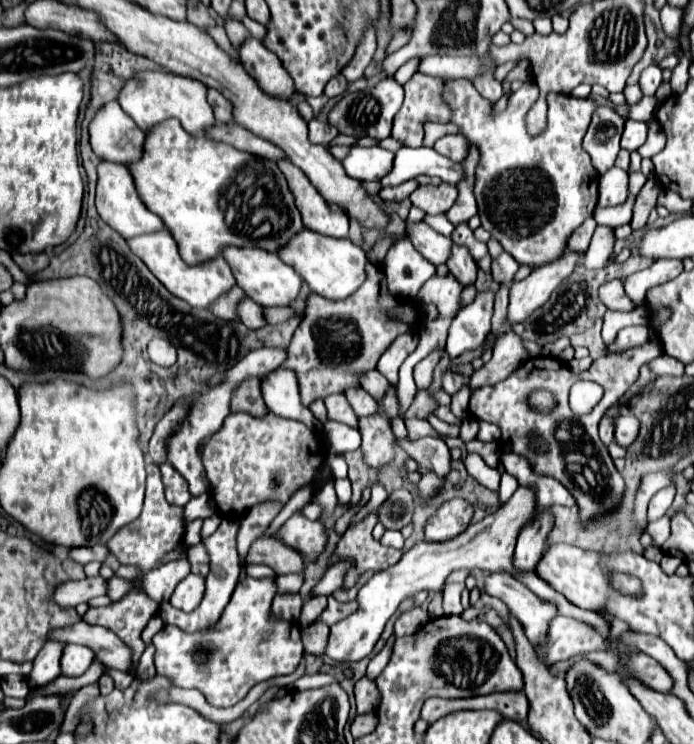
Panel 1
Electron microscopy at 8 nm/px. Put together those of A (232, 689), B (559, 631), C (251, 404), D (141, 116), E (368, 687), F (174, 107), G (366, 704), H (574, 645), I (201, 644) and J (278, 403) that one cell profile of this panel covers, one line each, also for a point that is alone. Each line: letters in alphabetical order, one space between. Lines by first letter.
A I
B H
C
D F
E G
J

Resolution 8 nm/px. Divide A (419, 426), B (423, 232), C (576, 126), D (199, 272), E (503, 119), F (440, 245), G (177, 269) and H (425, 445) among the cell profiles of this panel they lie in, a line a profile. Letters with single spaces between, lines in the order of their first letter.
A
B F
C E
D G
H

